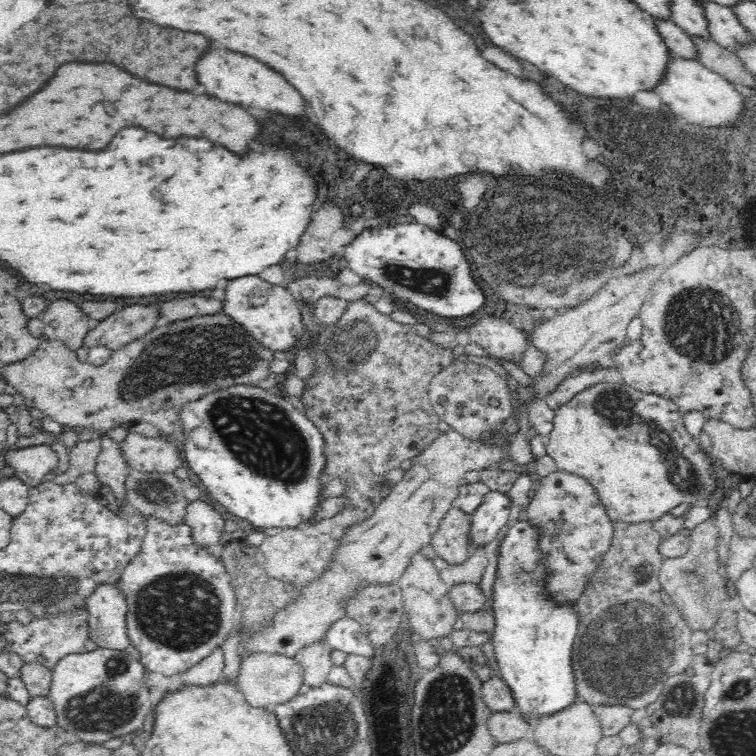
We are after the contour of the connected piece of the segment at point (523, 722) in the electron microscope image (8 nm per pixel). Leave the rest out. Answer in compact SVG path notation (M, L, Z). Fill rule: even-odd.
M518 709L492 712L488 724L498 742L510 742L531 735L530 723Z

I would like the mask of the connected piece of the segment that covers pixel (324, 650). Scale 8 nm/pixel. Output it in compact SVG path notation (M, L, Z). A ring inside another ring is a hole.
M324 638L303 645L294 658L304 667L304 683L316 686L329 677L332 663L332 648Z

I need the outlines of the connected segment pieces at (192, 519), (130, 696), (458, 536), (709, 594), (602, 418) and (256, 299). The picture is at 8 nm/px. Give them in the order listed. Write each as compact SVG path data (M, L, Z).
M192 498L186 511L184 522L190 529L190 541L200 549L217 550L224 532L224 518L208 502L196 498Z
M100 647L58 659L51 668L47 694L54 707L54 724L87 743L103 744L116 736L134 735L153 708L150 693L142 681L143 665L131 659L126 651Z
M451 507L432 534L431 543L437 554L450 566L464 562L466 554L471 551L466 546L466 532L470 526L470 514L460 508Z
M710 522L693 528L689 534L690 544L686 554L678 558L660 559L658 565L658 581L662 582L663 590L673 599L678 601L678 606L686 610L685 622L689 630L706 632L717 623L721 610L727 605L731 597L727 593L726 583L723 581L716 552L716 539L719 537L717 527Z
M598 382L594 386L587 387L586 390L578 392L573 398L567 400L567 402L560 403L558 407L553 409L553 414L552 431L544 439L544 451L546 451L546 455L554 460L558 471L582 477L590 483L590 488L594 491L594 496L598 497L599 505L605 509L609 519L625 521L626 523L639 523L646 520L651 522L681 503L695 504L698 499L707 498L707 496L710 497L711 493L716 490L718 477L711 473L710 462L706 453L700 451L697 441L688 435L682 423L682 415L680 415L674 402L664 395L640 391L625 383Z
M256 274L238 275L224 288L224 300L220 301L221 314L228 315L241 324L264 346L274 351L289 350L304 330L300 308L286 286L273 285Z

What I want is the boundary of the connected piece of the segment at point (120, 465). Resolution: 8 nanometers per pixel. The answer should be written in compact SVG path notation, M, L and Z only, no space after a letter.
M106 437L102 442L102 450L94 462L93 471L101 483L110 487L117 501L123 503L126 499L125 480L131 470L112 439Z

